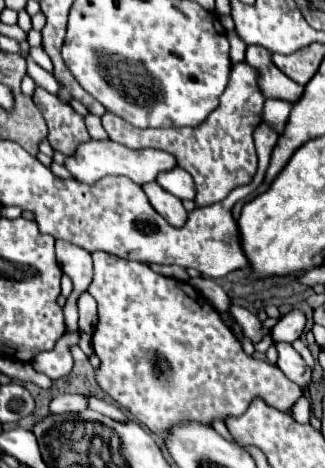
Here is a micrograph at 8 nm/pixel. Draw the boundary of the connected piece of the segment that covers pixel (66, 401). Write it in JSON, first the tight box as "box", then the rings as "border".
{"box":[50,395,86,413],"border":[[[58,395],[50,403],[50,413],[80,413],[86,409],[84,395]]]}

